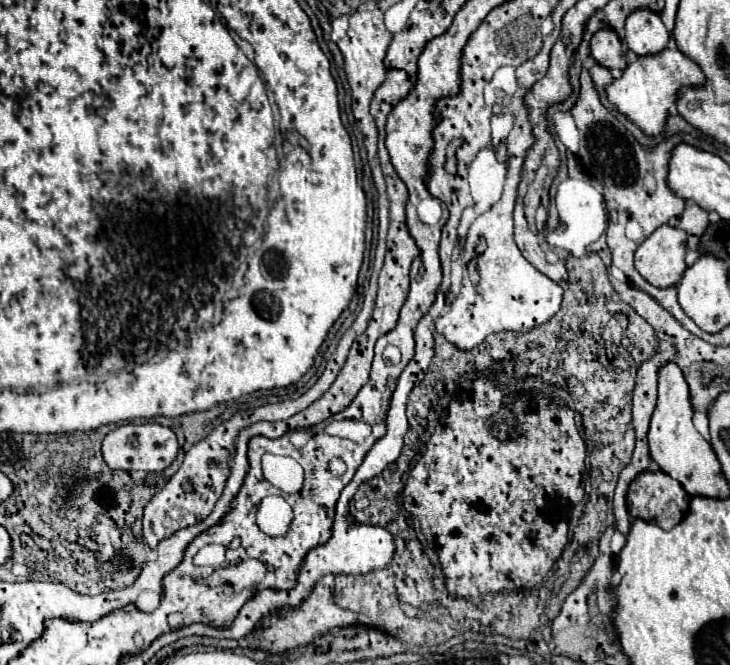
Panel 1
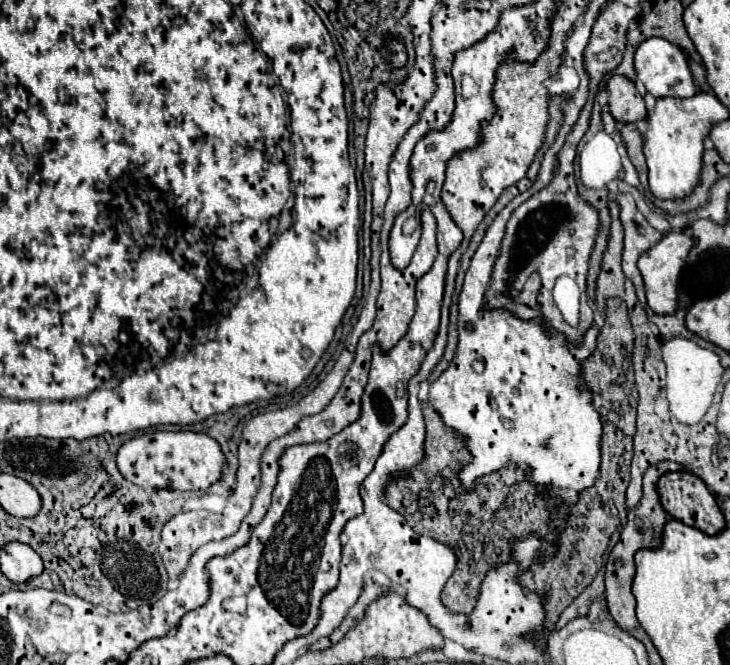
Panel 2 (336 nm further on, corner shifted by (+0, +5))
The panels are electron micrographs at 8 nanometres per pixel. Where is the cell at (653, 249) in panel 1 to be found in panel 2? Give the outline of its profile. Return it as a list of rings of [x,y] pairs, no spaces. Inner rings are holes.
[[[670,231],[668,235],[662,237],[662,241],[658,245],[654,245],[652,249],[648,249],[640,261],[640,273],[644,277],[644,285],[646,285],[646,297],[648,297],[648,307],[656,313],[656,315],[672,315],[676,311],[676,287],[678,287],[678,277],[680,271],[686,263],[686,257],[692,249],[692,237],[688,237],[682,231]]]

